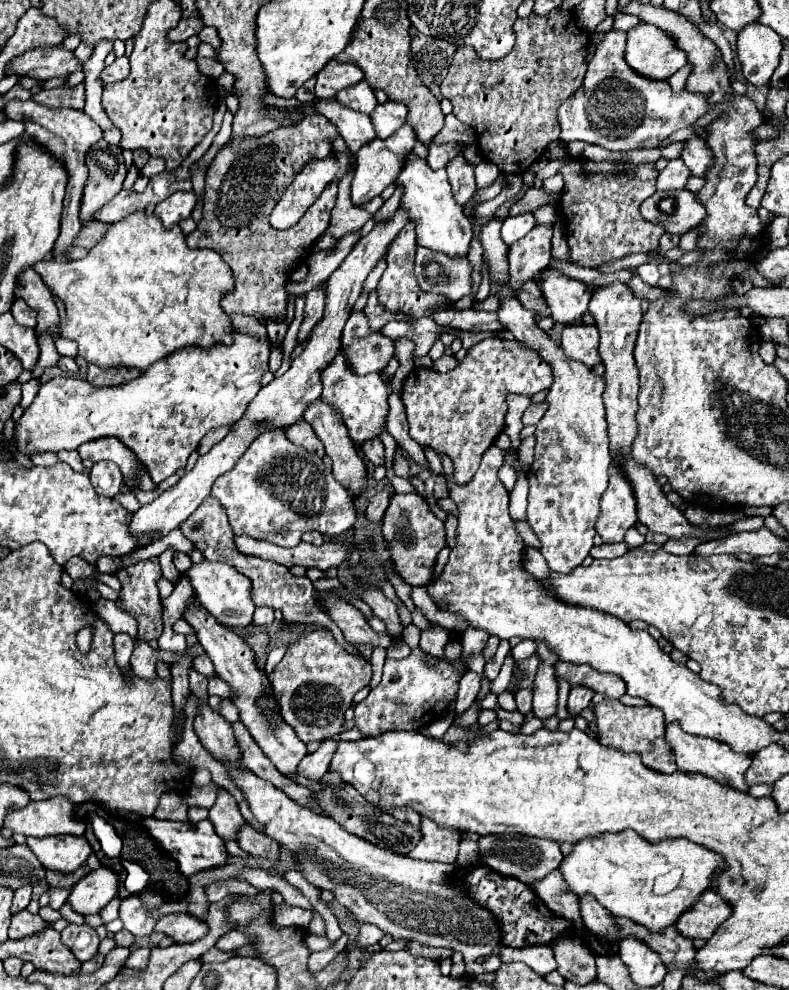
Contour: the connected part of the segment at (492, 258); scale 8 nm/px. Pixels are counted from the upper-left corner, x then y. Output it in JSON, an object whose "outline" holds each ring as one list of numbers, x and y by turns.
{"outline":[[492,218,480,230,484,246,484,258,490,264,490,282,498,286,502,298,498,320,508,328,518,342,538,352,538,356,550,364,554,382,548,390,548,412,536,426,536,454,528,470,528,524,542,542,542,556,550,568,558,574,568,574,578,568,592,548,596,536,594,524,600,514,600,498,608,488,608,432,606,432,606,410,602,402,604,378,596,376,592,368,578,360,568,360,562,348,548,338,534,322,534,312,526,310,516,298,508,296,510,274,508,274,508,246,500,238,502,220]]}

